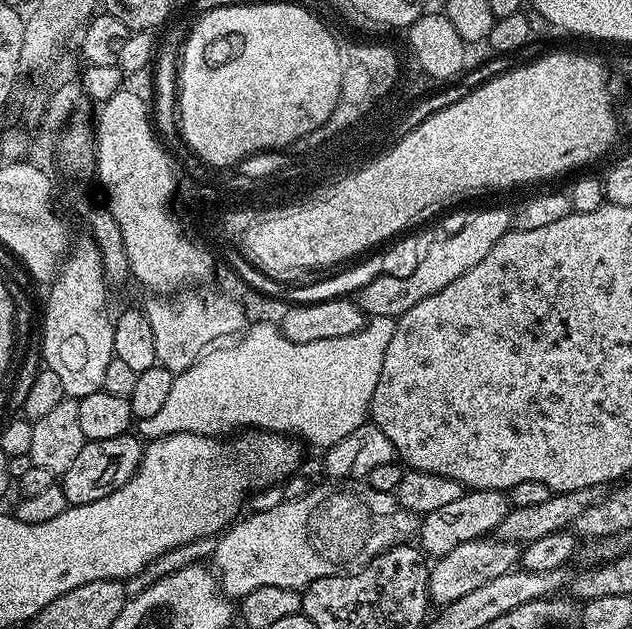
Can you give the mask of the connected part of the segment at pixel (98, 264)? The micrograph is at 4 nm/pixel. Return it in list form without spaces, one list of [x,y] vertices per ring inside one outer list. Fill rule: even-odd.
[[[85,239],[68,252],[49,288],[47,310],[41,313],[46,368],[61,375],[61,387],[68,398],[98,393],[103,388],[105,367],[115,355],[115,323],[113,313],[107,310],[109,284],[103,275],[101,251],[93,240]]]

